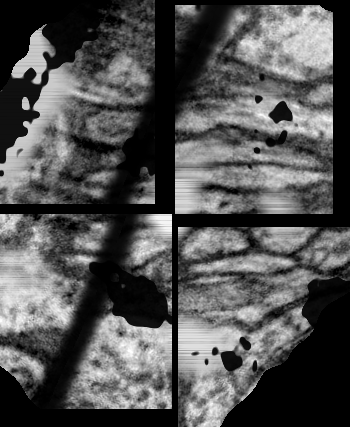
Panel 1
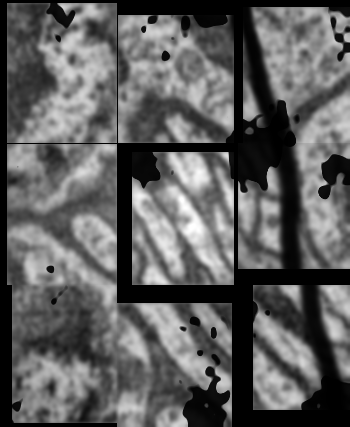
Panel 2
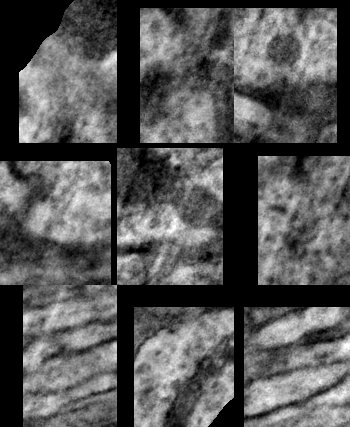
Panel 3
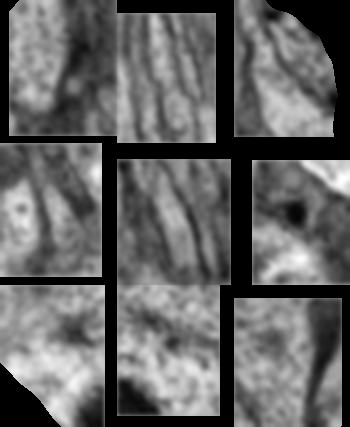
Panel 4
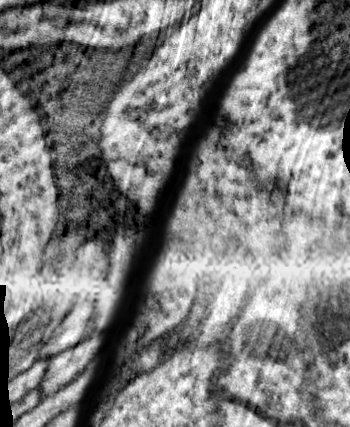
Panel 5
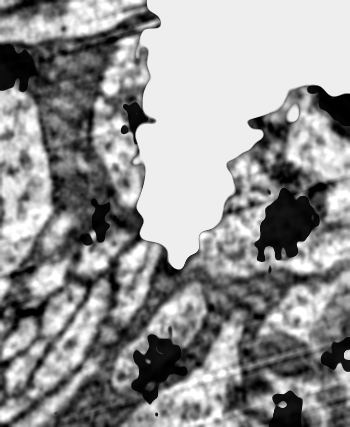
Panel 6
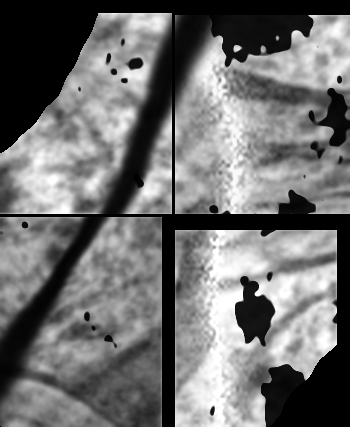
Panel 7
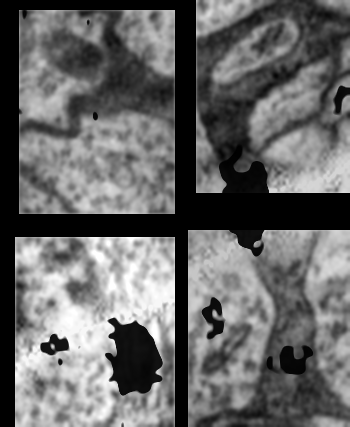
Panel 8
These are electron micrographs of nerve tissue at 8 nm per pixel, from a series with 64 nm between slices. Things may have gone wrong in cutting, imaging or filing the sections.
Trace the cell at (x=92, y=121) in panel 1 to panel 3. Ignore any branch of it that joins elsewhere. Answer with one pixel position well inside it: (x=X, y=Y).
(x=132, y=268)

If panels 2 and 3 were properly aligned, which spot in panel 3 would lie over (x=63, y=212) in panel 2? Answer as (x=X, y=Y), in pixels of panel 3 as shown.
(x=94, y=123)

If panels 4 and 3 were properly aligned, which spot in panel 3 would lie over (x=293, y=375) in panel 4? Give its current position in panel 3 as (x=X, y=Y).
(x=254, y=71)

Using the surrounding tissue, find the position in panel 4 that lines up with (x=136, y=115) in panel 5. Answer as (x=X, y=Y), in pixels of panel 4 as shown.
(x=308, y=275)

